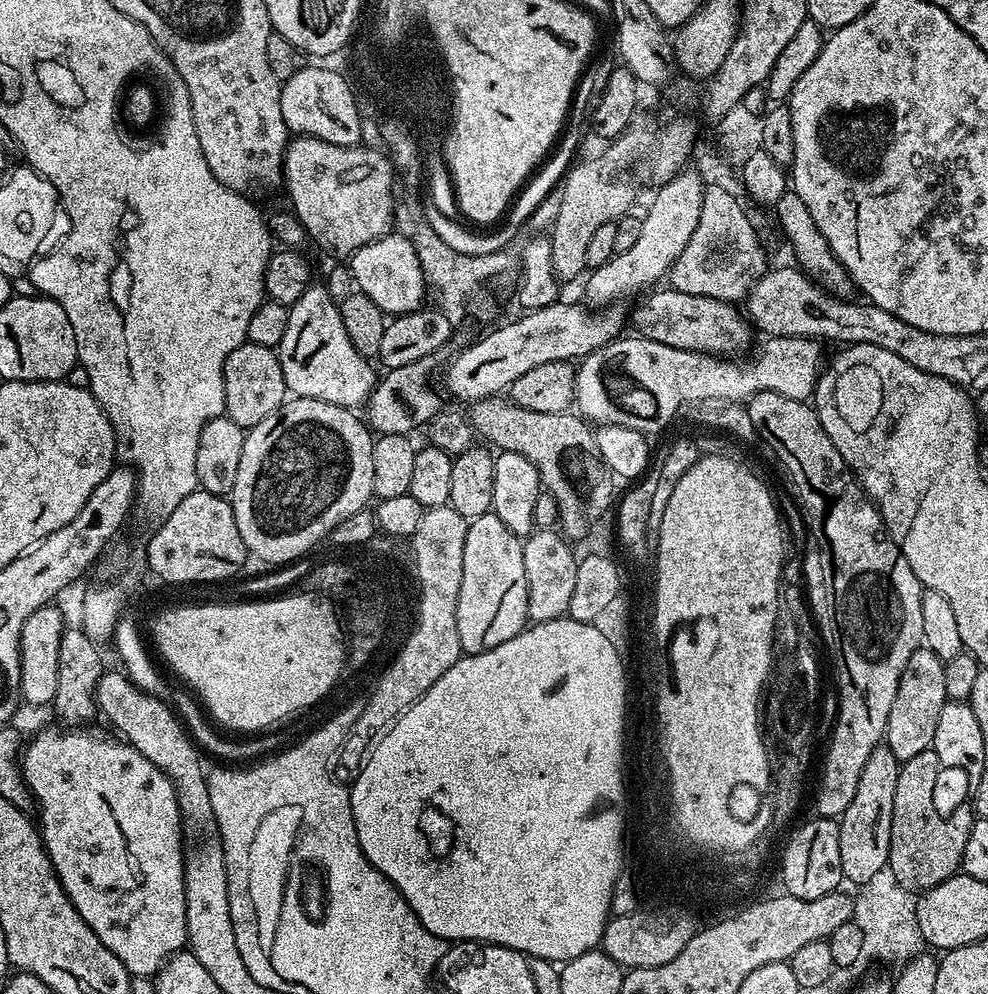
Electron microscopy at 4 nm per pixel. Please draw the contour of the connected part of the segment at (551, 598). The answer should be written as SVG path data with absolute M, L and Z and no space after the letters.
M536 528L523 541L522 558L526 566L528 618L532 624L545 624L568 616L578 556L577 553L572 553L572 548L567 543L571 544L559 531L552 528Z

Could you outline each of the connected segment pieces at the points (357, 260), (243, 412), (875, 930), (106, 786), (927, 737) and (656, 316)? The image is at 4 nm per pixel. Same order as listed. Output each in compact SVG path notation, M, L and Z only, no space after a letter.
M389 234L362 246L350 257L350 269L355 287L374 306L378 306L389 317L404 316L408 312L417 312L425 303L424 281L422 266L420 265L415 247L407 237L399 234Z
M247 342L238 346L238 350L230 354L230 358L226 358L224 389L226 415L234 422L238 422L238 426L245 430L258 426L262 418L270 418L270 414L274 414L274 410L278 410L289 395L286 382L282 378L279 355L266 346Z
M883 867L859 887L853 901L853 923L862 931L862 958L888 956L892 962L905 963L917 955L923 940L917 918L917 895L899 886L894 870Z
M76 726L71 730L60 728L44 728L32 741L27 741L20 760L20 770L24 783L32 791L35 803L40 804L40 820L38 819L38 831L44 842L44 849L48 852L50 862L54 866L56 876L60 879L61 886L66 890L70 902L78 910L78 914L98 934L102 946L113 952L126 966L128 975L133 978L139 976L155 977L156 973L164 967L171 956L176 955L188 943L186 934L186 894L184 893L184 853L186 841L184 839L184 826L176 797L176 788L165 772L158 770L150 758L146 758L140 751L123 739L107 740L104 736L91 736L84 732L83 727Z
M922 646L910 654L910 662L906 662L902 670L898 694L894 698L894 706L890 706L890 718L886 718L883 738L883 743L894 750L894 758L901 762L914 758L914 754L922 754L922 750L930 748L934 742L934 730L938 730L938 714L942 714L942 706L949 699L944 666L945 661L939 660L930 649Z
M671 286L649 291L644 298L645 300L630 312L630 324L631 327L632 324L636 327L633 329L637 336L662 342L662 346L674 346L674 350L707 352L710 356L725 358L739 357L753 347L753 325L741 309L740 312L736 309L739 307L735 303L709 296L686 294Z

